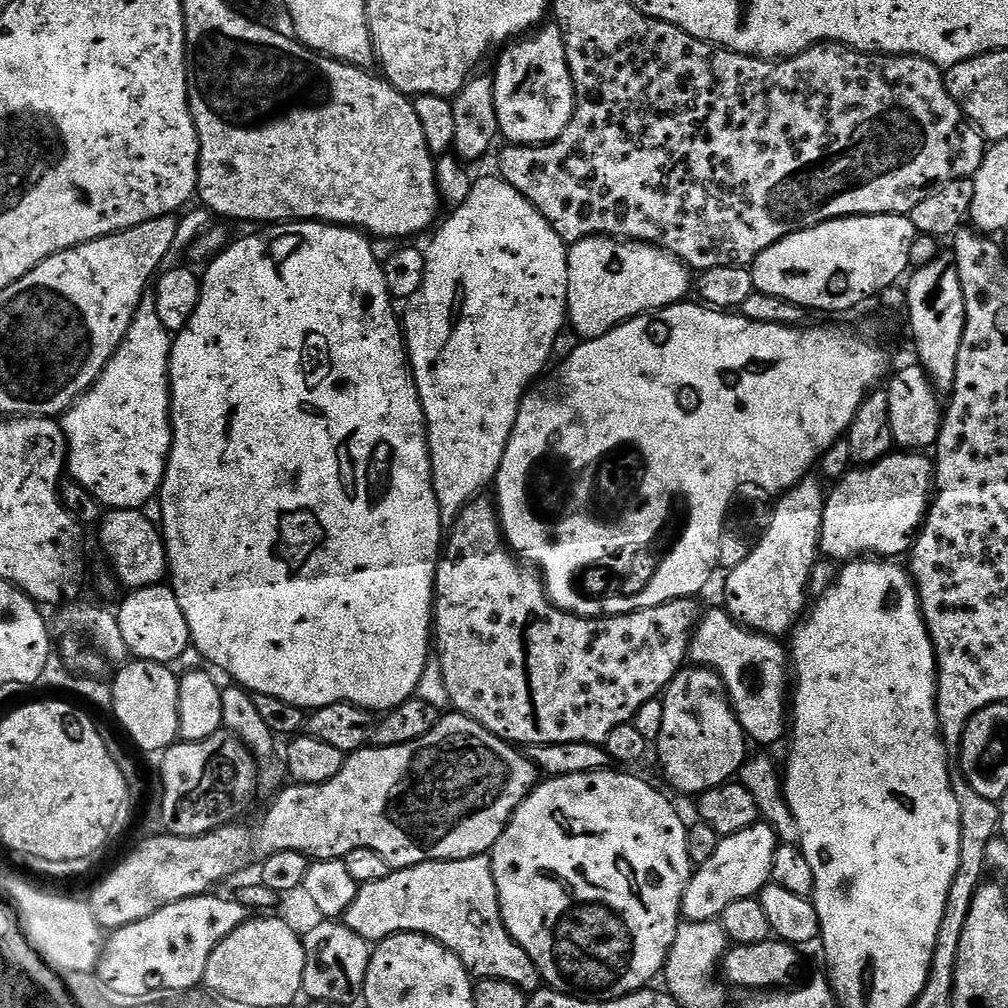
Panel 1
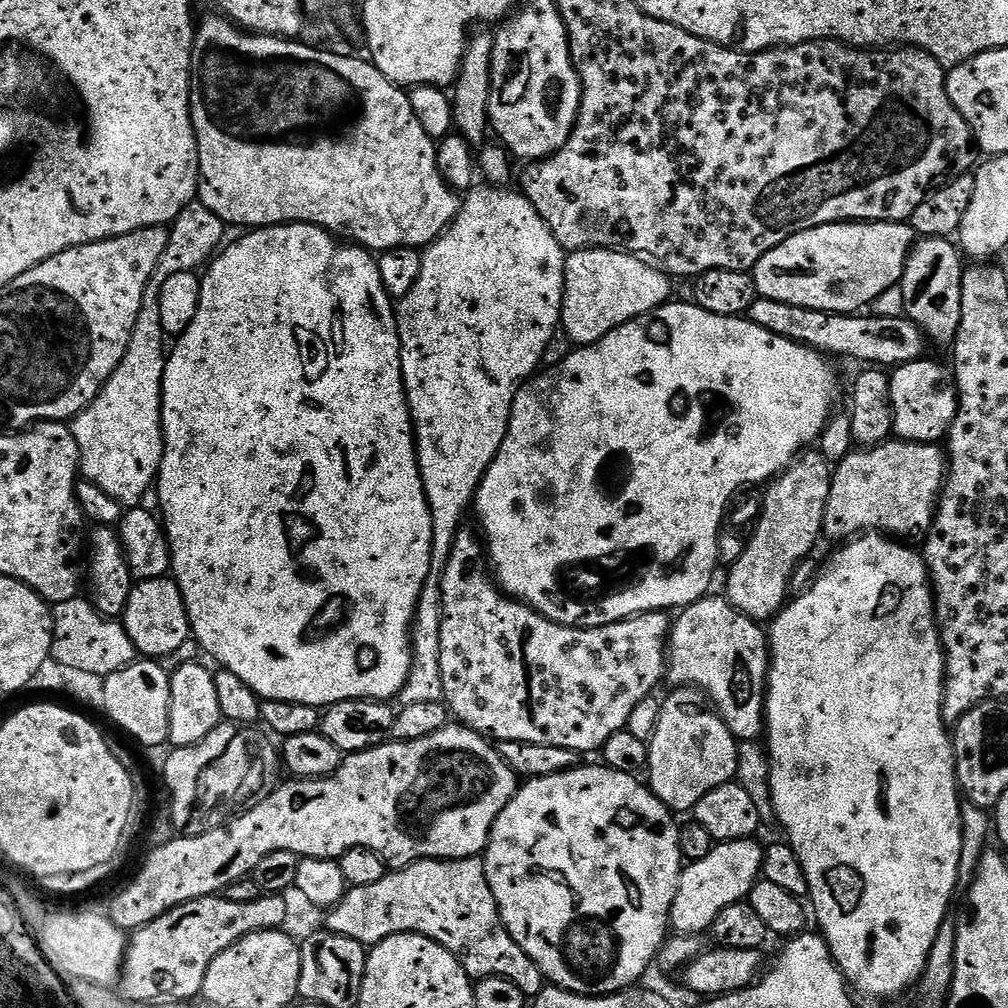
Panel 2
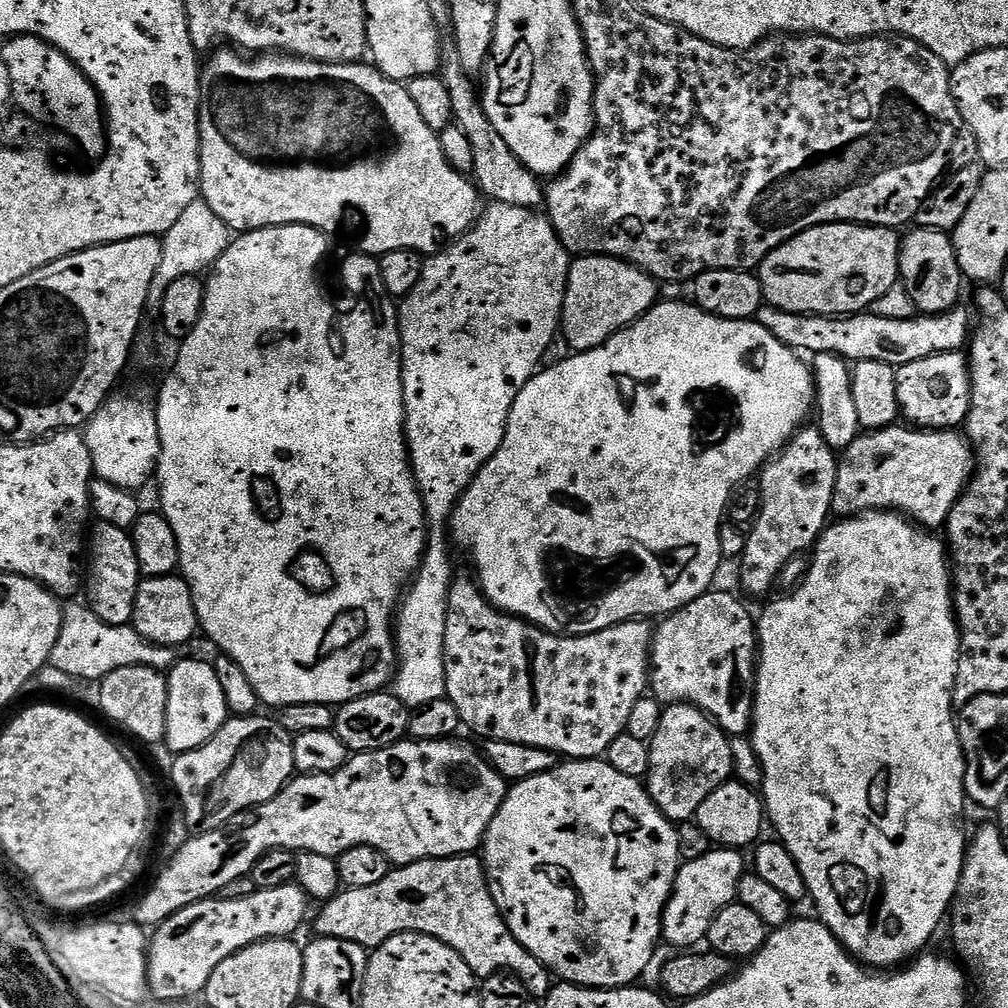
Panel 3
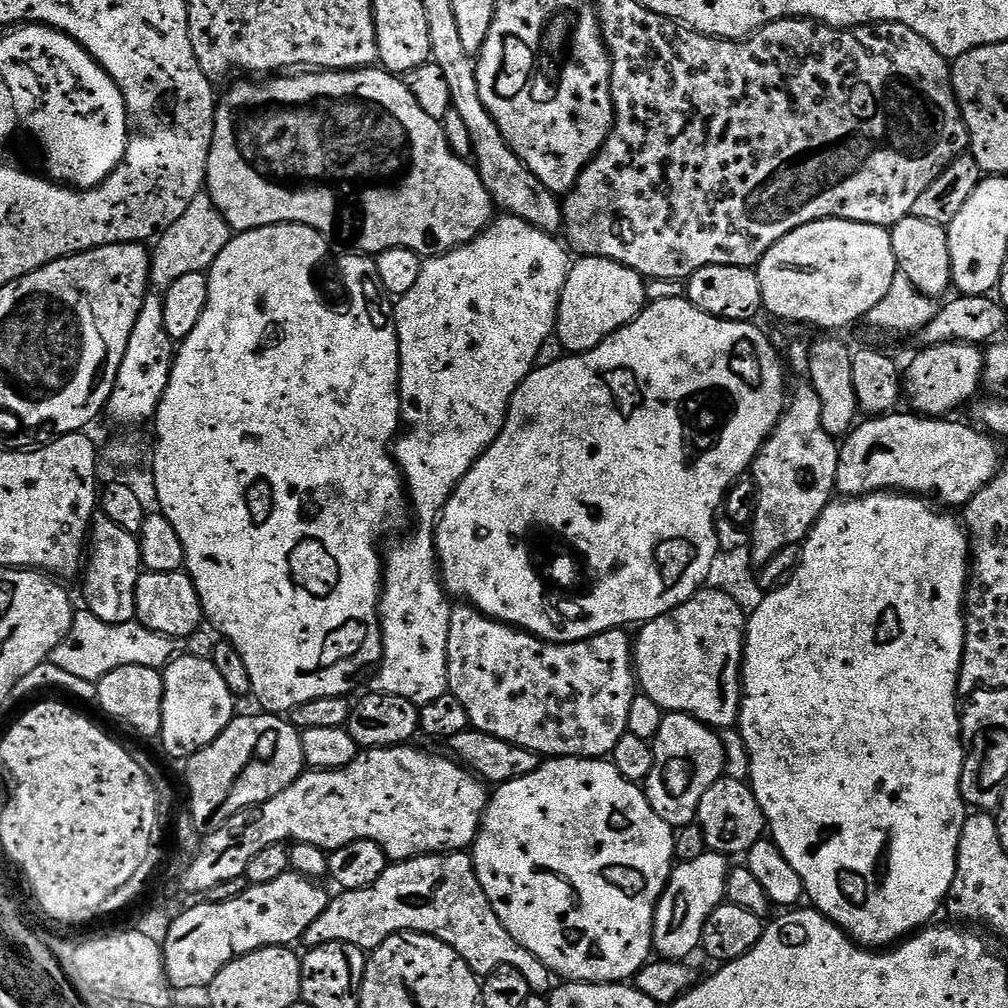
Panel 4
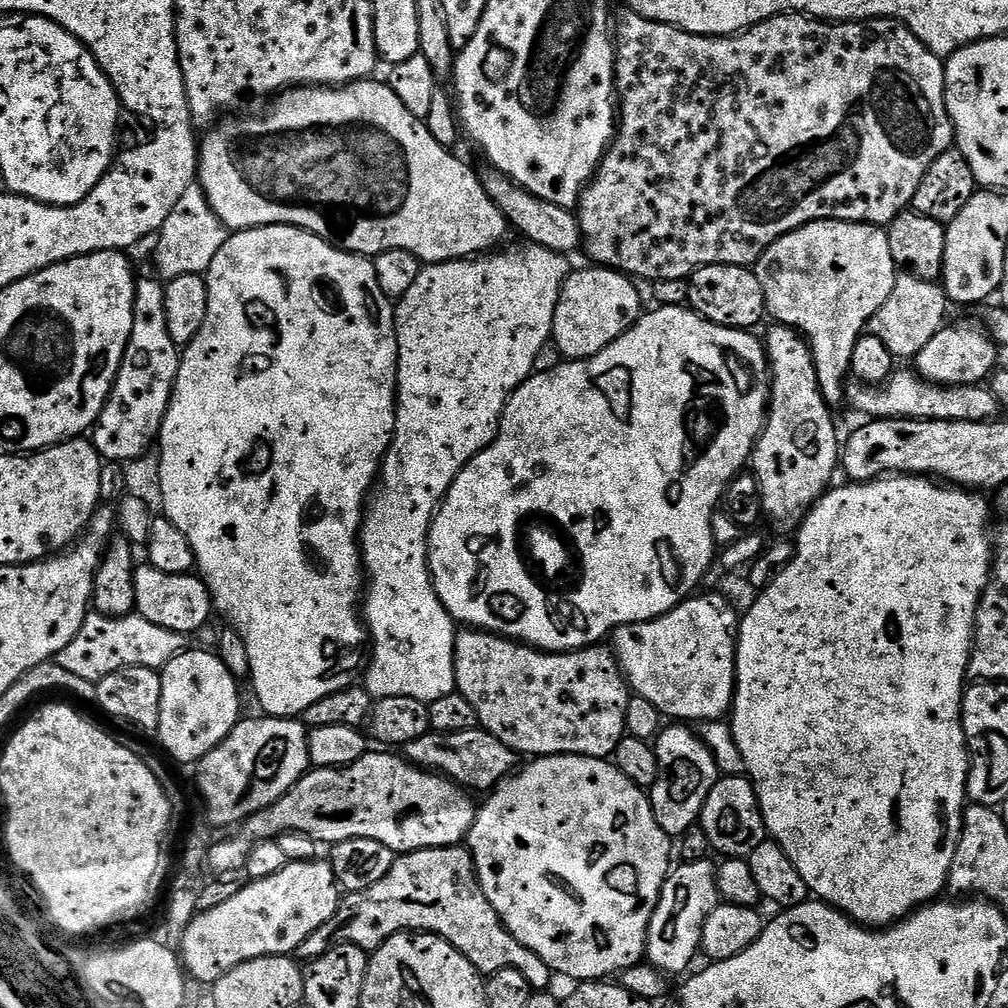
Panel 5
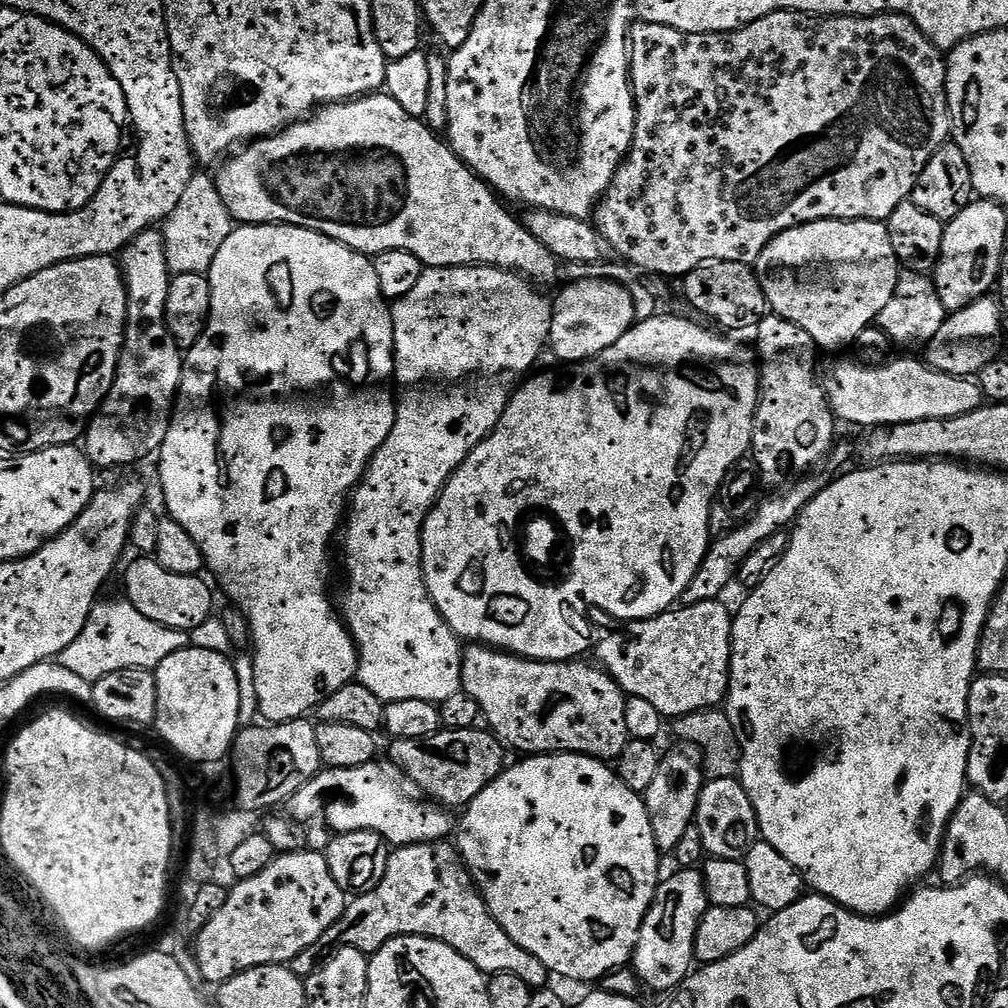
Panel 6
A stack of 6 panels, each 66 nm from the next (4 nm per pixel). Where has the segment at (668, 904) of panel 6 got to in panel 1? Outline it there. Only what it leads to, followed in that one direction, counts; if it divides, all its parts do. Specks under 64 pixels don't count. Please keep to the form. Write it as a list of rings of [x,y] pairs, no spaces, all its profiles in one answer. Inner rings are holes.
[[[763,822],[752,824],[738,834],[723,837],[714,850],[710,862],[699,865],[693,871],[690,882],[684,891],[680,911],[685,921],[706,922],[716,920],[730,906],[742,898],[756,898],[772,879],[772,863],[777,846],[776,832]]]

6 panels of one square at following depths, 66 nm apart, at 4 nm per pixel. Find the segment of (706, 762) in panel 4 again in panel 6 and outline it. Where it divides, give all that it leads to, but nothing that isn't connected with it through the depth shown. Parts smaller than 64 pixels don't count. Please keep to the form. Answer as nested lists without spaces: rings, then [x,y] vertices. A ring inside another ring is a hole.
[[[665,751],[658,766],[658,775],[655,776],[654,782],[650,782],[650,790],[643,793],[644,805],[648,807],[650,814],[650,826],[654,830],[654,838],[661,853],[675,853],[678,841],[682,839],[682,833],[693,827],[696,803],[706,783],[701,765],[697,761],[696,764],[684,752]]]

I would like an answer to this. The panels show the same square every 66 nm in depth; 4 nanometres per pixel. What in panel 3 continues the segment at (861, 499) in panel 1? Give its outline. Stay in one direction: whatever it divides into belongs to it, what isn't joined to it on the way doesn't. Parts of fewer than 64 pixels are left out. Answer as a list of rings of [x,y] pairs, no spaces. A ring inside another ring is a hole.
[[[893,426],[891,428],[882,428],[877,432],[864,432],[856,437],[850,446],[845,448],[839,457],[836,465],[836,481],[834,482],[834,494],[832,495],[832,510],[837,517],[847,518],[857,516],[862,512],[872,512],[875,510],[891,510],[899,512],[910,520],[914,521],[926,530],[940,530],[947,525],[948,515],[958,500],[961,493],[964,492],[964,486],[968,482],[972,472],[972,451],[971,445],[965,440],[965,437],[956,430],[933,430],[931,428],[917,428],[915,426]]]

